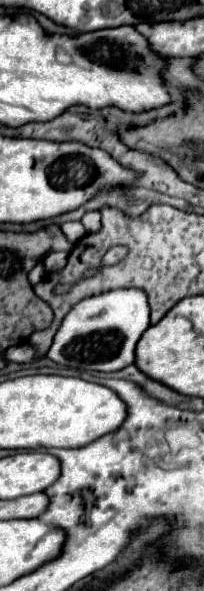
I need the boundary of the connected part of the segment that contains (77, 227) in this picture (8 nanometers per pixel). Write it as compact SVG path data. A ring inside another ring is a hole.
M68 221L68 223L62 225L62 233L68 237L70 243L76 243L86 235L86 229L80 221Z

